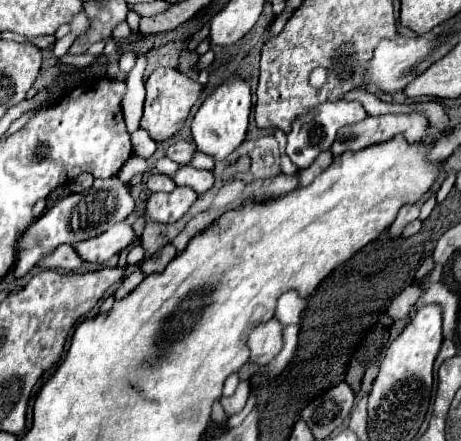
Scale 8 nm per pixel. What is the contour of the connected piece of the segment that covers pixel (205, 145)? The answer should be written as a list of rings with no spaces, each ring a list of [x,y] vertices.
[[[228,78],[220,84],[200,106],[192,120],[192,138],[200,152],[212,156],[214,160],[224,160],[232,150],[236,150],[248,130],[248,118],[252,110],[252,92],[246,80]]]

